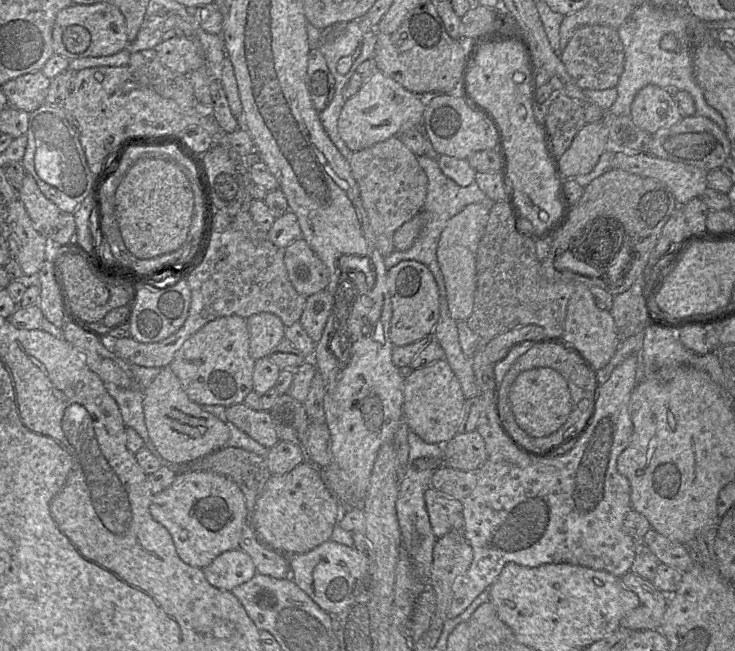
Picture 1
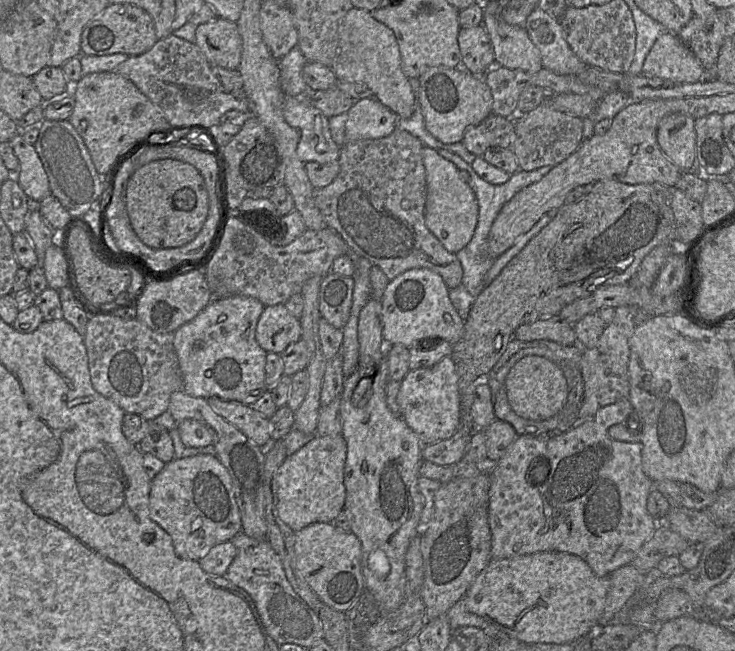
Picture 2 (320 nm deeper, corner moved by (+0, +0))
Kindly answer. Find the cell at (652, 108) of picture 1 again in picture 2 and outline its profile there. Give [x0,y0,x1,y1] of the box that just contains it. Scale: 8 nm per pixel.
[657,113,696,172]

